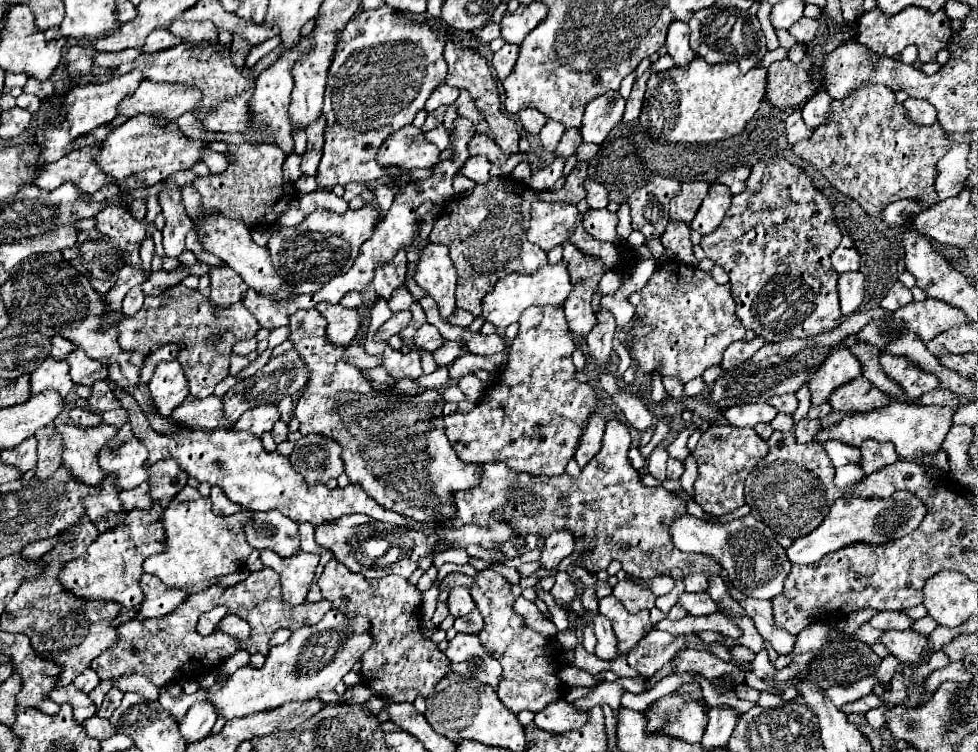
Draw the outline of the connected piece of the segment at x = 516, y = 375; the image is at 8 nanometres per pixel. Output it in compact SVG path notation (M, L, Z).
M530 307L520 317L520 331L510 343L508 363L496 373L492 383L486 386L482 399L470 413L444 415L446 437L464 463L506 463L514 471L532 475L562 475L568 461L574 457L574 449L584 433L584 427L598 407L592 385L578 383L574 379L576 367L572 363L572 351L576 343L568 329L562 307Z

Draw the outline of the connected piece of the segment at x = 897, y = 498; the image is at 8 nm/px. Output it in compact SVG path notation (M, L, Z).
M898 491L894 493L894 497L888 499L878 499L878 497L838 499L830 507L830 513L822 521L822 525L814 529L810 535L796 539L786 553L792 565L810 565L814 561L820 561L828 553L844 549L846 545L854 545L854 543L882 545L886 541L894 541L912 533L922 523L926 513L928 513L926 505L910 491Z

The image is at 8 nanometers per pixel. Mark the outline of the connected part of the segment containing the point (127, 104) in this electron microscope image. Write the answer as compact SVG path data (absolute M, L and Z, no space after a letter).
M144 81L132 97L122 101L122 115L140 115L140 113L160 113L162 119L178 119L182 113L196 109L202 101L200 89L194 85L178 83L152 83Z

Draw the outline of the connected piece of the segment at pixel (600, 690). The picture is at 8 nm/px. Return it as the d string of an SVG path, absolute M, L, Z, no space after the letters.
M614 681L614 683L600 683L594 691L590 691L586 697L582 697L582 699L578 699L578 701L574 701L574 705L578 707L578 709L582 709L582 711L588 711L588 709L592 709L594 705L604 705L604 703L608 703L614 711L618 711L620 709L620 699L622 699L622 695L626 693L626 689L622 689L622 685L618 685L618 681Z

